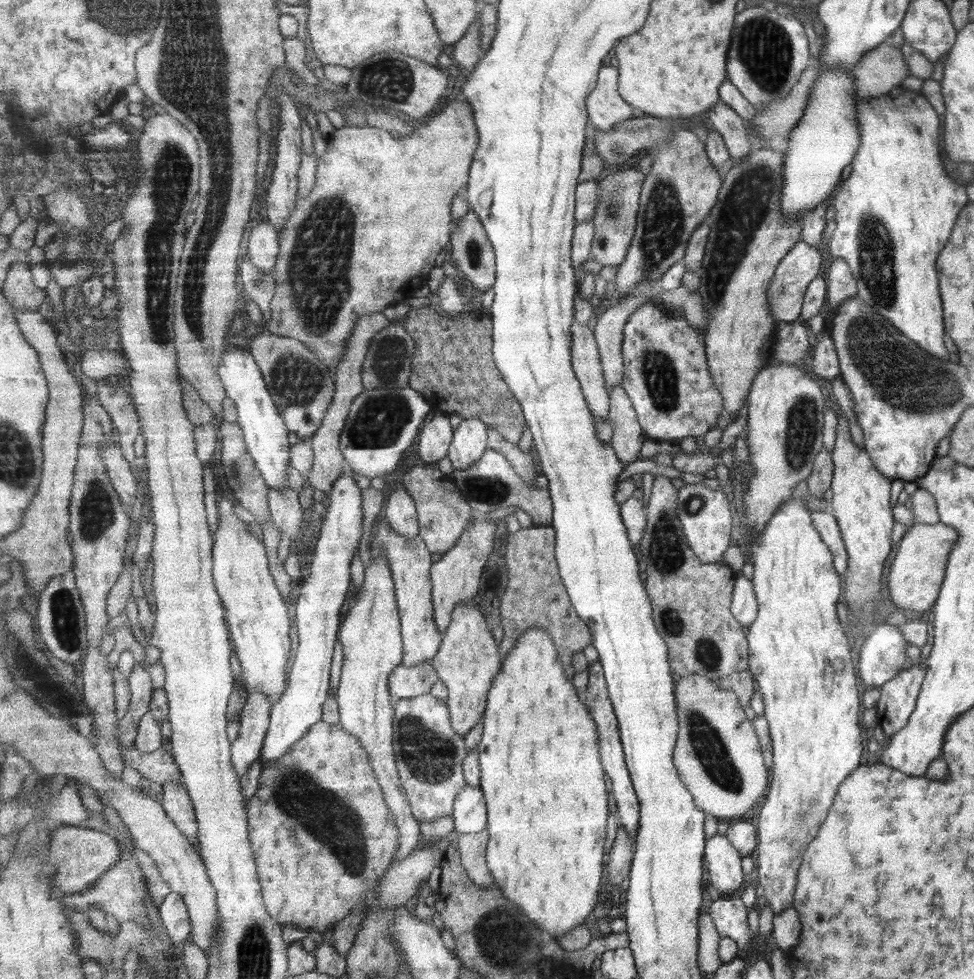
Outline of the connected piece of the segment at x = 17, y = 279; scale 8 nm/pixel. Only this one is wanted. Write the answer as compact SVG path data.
M14 262L2 290L15 308L37 311L41 310L41 303L48 297L45 288L39 288L34 283L30 267L28 263Z

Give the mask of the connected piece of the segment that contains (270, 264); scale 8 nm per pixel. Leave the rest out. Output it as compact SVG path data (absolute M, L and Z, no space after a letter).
M260 222L249 235L248 250L252 263L264 273L274 274L280 255L280 236L278 230L269 222Z

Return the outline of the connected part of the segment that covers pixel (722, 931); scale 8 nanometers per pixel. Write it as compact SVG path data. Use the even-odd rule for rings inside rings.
M739 895L721 897L711 902L709 916L720 938L730 938L735 941L737 952L743 953L754 936L747 925L746 909Z

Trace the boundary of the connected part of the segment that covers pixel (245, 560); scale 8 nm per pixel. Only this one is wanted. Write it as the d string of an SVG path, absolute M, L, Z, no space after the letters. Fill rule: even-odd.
M227 498L219 499L219 519L214 536L214 581L224 602L235 652L244 668L245 688L249 693L261 691L268 694L275 704L288 688L292 604L281 594L272 575L264 542L249 531L246 522L239 519L233 504Z

